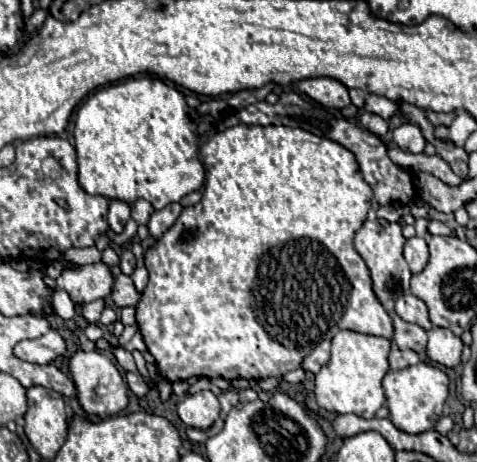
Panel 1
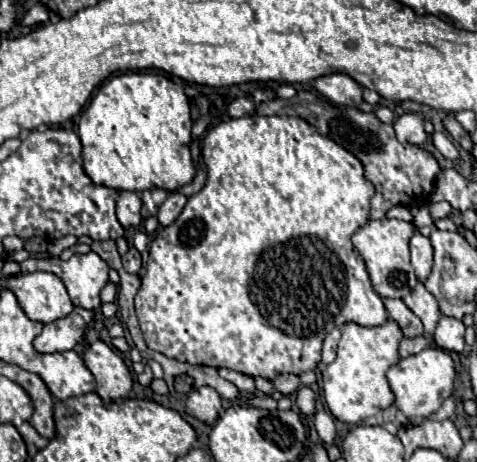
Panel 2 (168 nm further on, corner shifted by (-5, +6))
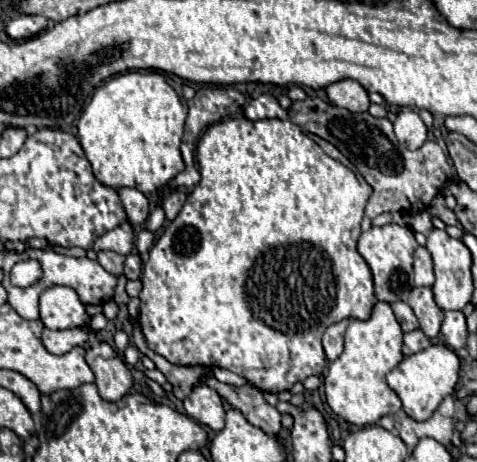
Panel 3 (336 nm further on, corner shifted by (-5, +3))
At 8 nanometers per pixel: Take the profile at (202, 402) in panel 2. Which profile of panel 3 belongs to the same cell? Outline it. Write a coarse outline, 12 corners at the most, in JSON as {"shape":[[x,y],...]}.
{"shape":[[194,388],[184,410],[196,422],[224,428],[224,406],[216,390]]}

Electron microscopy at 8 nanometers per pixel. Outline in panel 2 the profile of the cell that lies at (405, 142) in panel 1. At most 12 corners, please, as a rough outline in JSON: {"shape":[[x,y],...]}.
{"shape":[[404,113],[394,123],[400,143],[426,141],[424,119]]}

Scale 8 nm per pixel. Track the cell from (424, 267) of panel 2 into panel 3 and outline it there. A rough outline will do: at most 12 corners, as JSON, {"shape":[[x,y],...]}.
{"shape":[[426,248],[414,256],[414,286],[432,286],[432,258]]}

